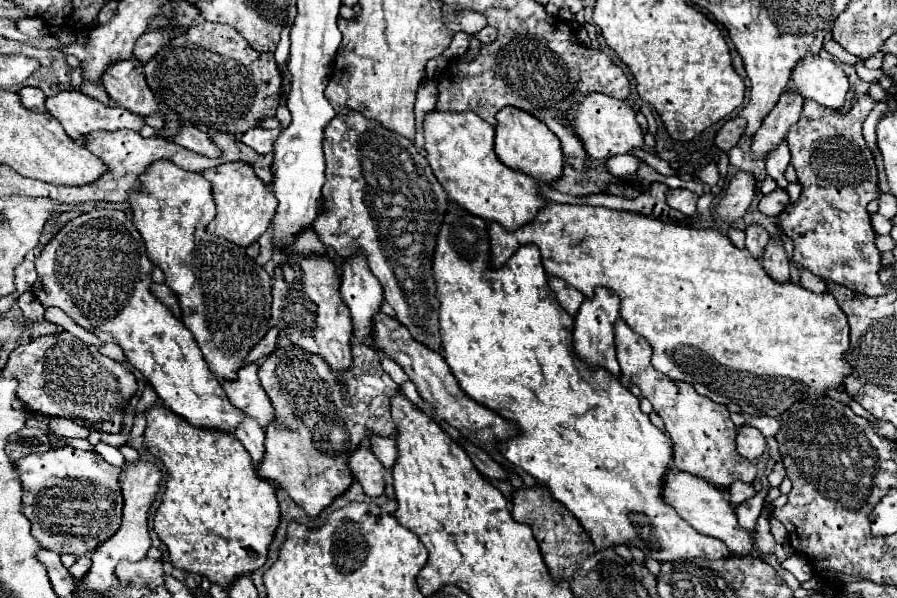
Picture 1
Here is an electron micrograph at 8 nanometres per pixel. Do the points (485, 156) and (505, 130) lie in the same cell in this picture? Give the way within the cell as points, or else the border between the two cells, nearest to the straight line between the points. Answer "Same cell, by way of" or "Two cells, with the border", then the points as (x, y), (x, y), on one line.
Two cells, with the border (495, 127), (495, 151), (498, 158), (506, 166), (520, 170), (520, 172), (525, 172), (528, 176), (532, 176), (532, 178), (541, 183)

